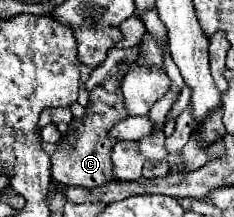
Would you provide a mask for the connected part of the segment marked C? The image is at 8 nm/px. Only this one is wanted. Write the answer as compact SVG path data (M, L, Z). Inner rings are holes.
M97 86L89 94L87 104L87 116L73 120L73 132L69 132L65 138L73 144L71 152L55 152L51 156L51 176L55 182L61 182L65 186L83 186L83 188L95 188L109 180L113 180L111 174L111 150L115 146L115 140L109 140L105 132L121 122L127 116L127 110L123 108L123 96L121 90L117 94L105 92L101 86Z

